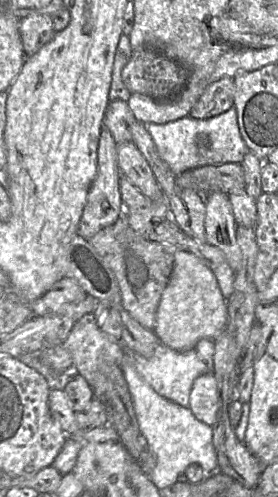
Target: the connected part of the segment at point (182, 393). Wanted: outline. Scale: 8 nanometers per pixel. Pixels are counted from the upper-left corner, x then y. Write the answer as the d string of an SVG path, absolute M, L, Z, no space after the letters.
M200 339L195 348L189 351L176 351L163 343L155 350L150 358L145 358L137 353L124 348L136 371L159 395L183 407L189 407L190 391L194 380L200 375L214 371L213 355L214 340Z

